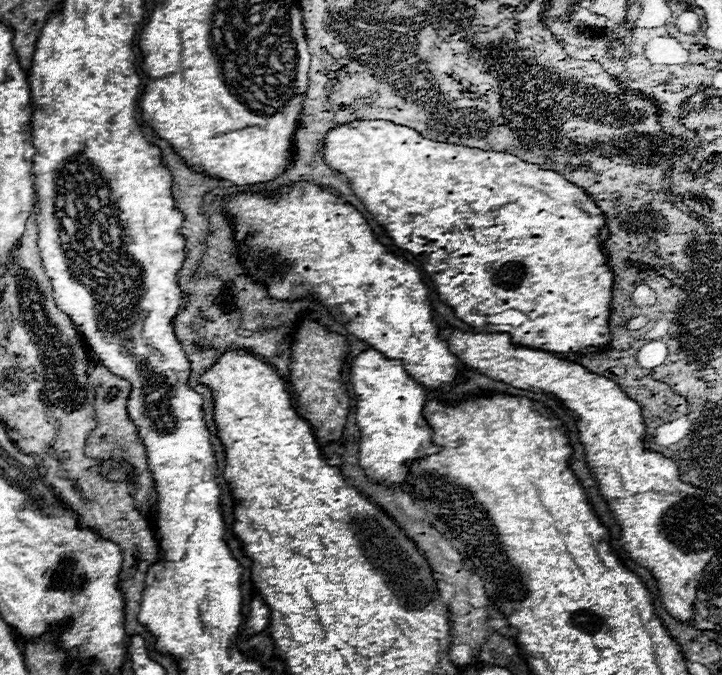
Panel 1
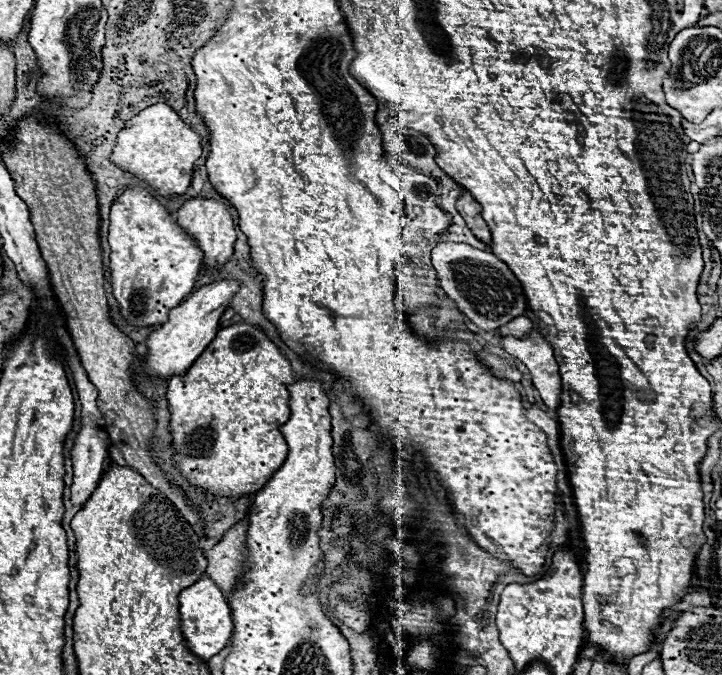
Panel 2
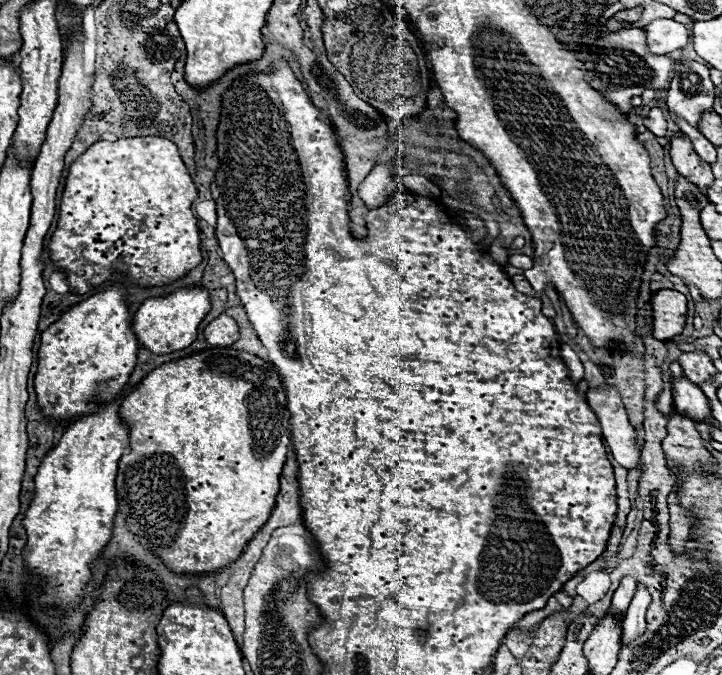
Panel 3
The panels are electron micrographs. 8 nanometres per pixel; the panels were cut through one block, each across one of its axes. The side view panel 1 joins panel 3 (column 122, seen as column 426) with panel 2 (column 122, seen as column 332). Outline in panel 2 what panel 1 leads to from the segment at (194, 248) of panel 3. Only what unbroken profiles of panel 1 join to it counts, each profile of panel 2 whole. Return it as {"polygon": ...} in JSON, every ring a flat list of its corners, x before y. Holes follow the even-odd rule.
{"polygon":[[152,104,140,114,132,116,118,132,110,160,118,168,124,168,150,184,160,196,170,198,176,194,186,194,192,182,194,162,200,158,200,154,200,136,188,124,184,124,168,104]]}

